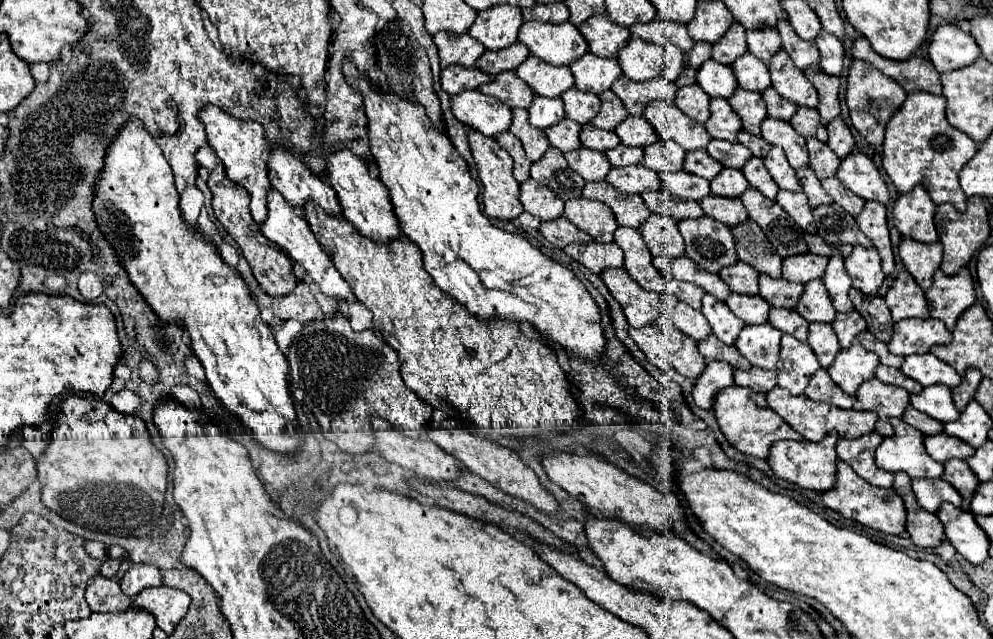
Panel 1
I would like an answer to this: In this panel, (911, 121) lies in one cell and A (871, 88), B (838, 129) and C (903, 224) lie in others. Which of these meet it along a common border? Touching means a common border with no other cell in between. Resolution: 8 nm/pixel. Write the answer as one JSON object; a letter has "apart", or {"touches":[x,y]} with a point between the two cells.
{"A":{"touches":[891,118]},"B":"apart","C":{"touches":[925,189]}}

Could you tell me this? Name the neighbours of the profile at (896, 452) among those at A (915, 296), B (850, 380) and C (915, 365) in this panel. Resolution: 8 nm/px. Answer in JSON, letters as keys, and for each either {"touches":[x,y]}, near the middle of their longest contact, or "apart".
{"A":"apart","B":"apart","C":"apart"}

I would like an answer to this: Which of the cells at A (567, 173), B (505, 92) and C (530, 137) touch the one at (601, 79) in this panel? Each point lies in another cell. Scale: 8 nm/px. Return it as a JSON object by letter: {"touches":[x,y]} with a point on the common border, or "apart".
{"A":"apart","B":"apart","C":"apart"}

